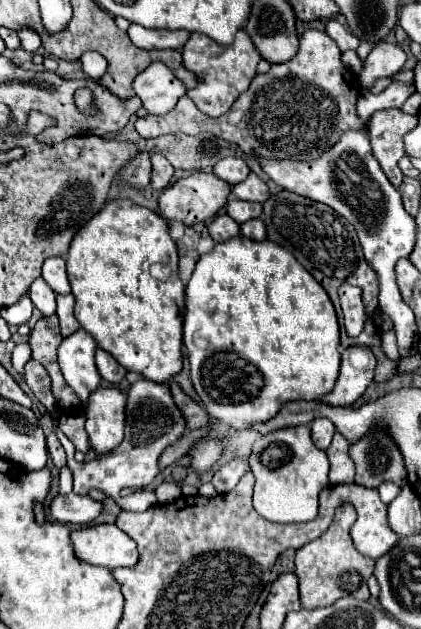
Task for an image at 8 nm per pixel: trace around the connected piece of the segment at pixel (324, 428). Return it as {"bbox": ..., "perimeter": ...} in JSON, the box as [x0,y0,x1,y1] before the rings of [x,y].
{"bbox":[311,419,335,449],"perimeter":[[[315,419],[311,423],[311,437],[319,449],[327,449],[331,445],[333,433],[335,433],[335,425],[327,419]]]}

